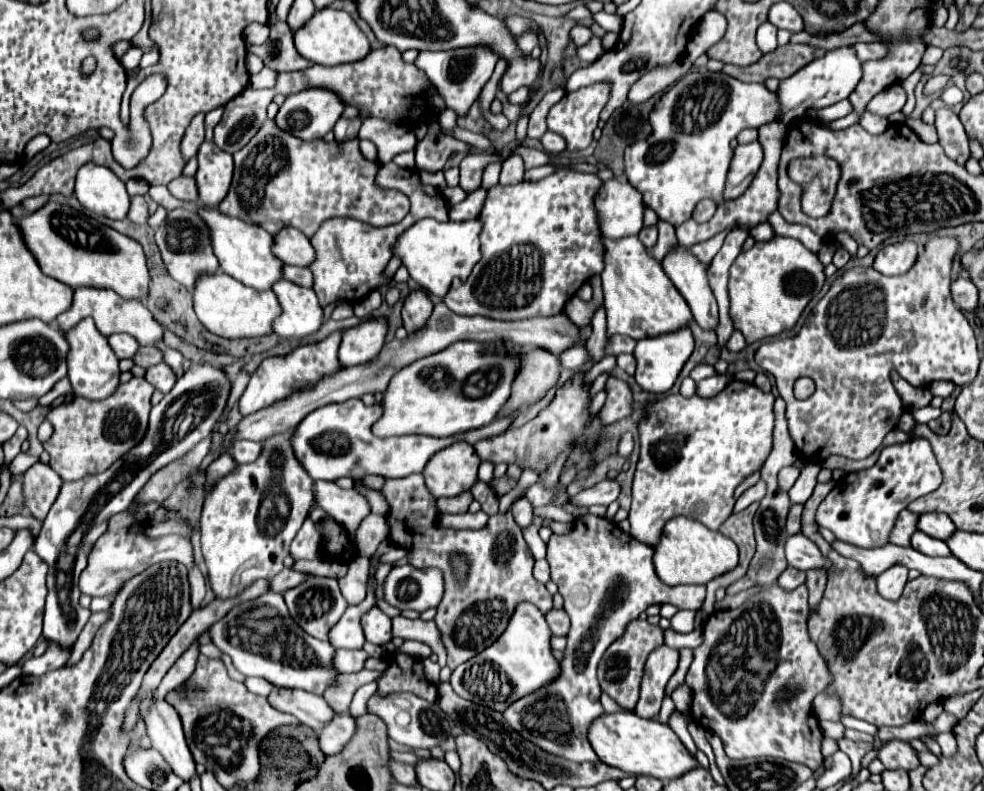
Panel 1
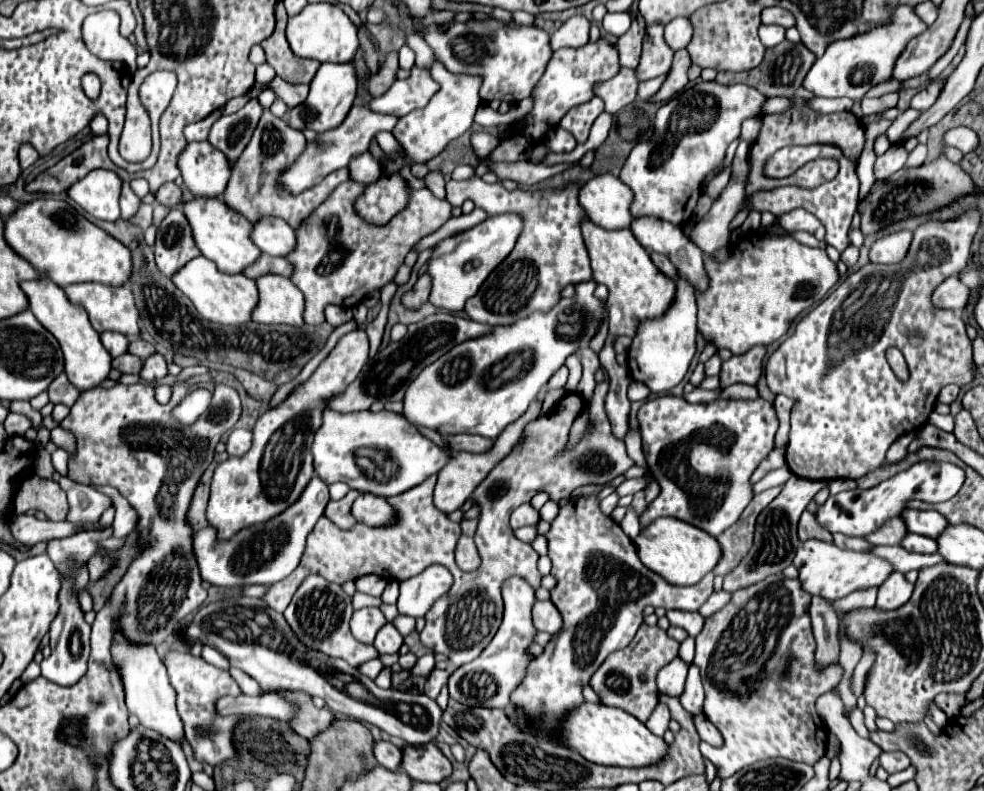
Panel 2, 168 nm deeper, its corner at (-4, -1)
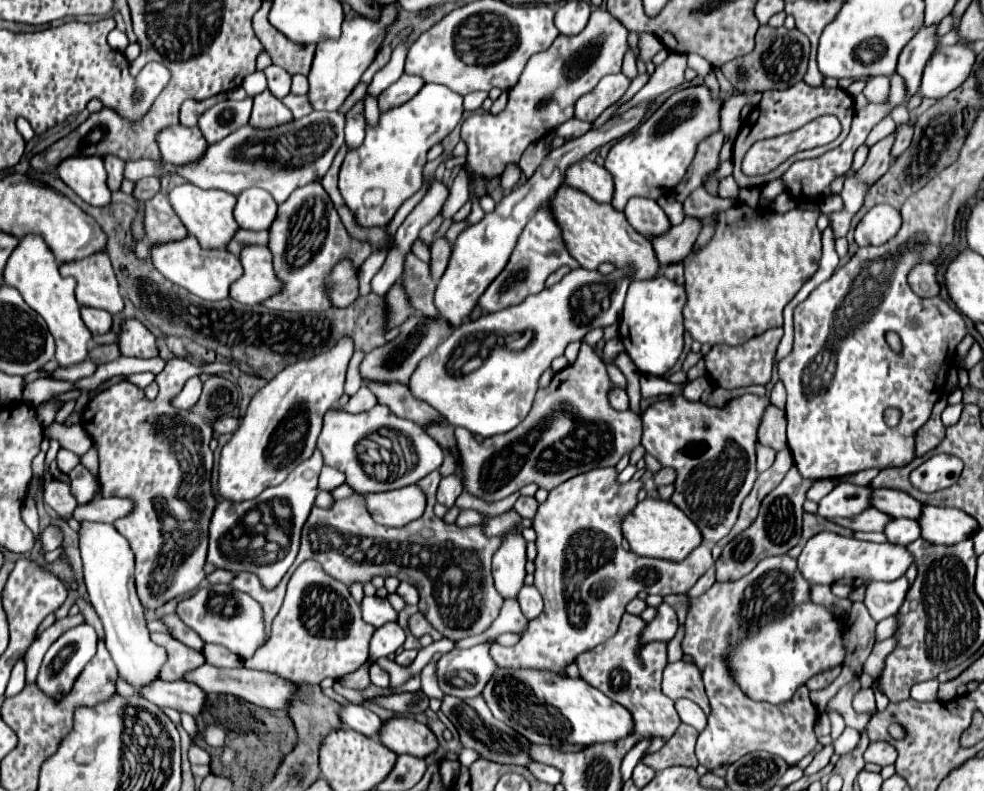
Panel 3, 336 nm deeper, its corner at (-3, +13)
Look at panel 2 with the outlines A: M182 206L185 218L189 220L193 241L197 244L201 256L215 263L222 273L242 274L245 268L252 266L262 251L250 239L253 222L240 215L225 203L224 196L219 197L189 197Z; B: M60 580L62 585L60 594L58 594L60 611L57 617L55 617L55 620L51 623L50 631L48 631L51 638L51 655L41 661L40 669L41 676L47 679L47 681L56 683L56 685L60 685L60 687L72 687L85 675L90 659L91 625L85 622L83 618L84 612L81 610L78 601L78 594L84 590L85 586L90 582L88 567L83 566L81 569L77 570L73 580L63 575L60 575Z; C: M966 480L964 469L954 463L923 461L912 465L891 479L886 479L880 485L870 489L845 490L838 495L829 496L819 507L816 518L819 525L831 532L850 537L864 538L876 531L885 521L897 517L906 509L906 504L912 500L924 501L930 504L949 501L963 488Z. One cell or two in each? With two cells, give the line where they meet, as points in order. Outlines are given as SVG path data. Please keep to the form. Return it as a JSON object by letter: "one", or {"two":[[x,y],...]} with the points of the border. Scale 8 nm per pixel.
{"A":"one","B":"one","C":"one"}

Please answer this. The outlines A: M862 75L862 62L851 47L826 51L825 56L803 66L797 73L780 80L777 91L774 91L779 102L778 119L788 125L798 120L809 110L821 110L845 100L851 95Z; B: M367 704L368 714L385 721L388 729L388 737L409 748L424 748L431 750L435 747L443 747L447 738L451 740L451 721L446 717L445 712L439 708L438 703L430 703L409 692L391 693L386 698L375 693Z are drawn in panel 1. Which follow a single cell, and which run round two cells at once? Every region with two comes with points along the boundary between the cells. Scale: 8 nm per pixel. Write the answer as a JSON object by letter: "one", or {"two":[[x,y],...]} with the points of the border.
{"A":"one","B":"one"}

